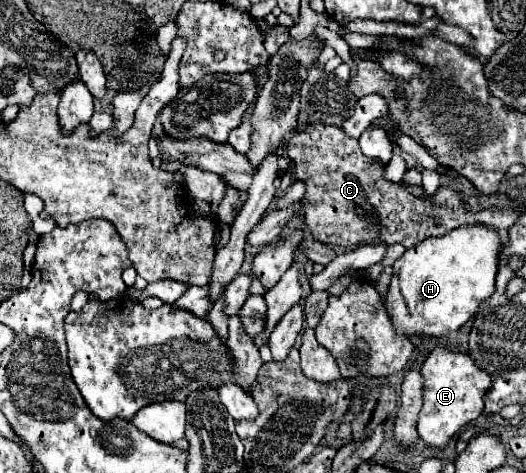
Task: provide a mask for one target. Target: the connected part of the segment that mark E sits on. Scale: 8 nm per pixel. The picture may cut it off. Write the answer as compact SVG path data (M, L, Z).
M438 344L422 364L424 404L418 418L418 434L430 446L444 448L448 440L466 424L476 420L484 410L484 396L492 386L492 378L482 370L470 354L454 352Z

